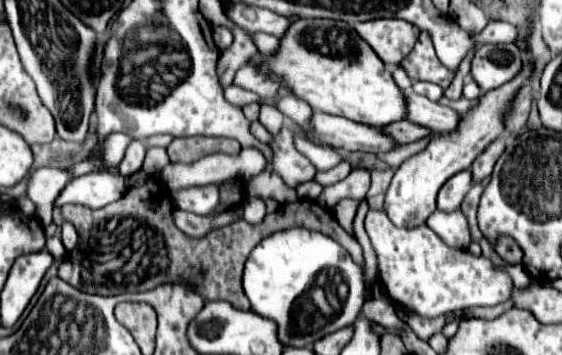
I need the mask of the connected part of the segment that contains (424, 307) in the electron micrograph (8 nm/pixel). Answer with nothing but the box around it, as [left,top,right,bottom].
[365,210,513,318]

